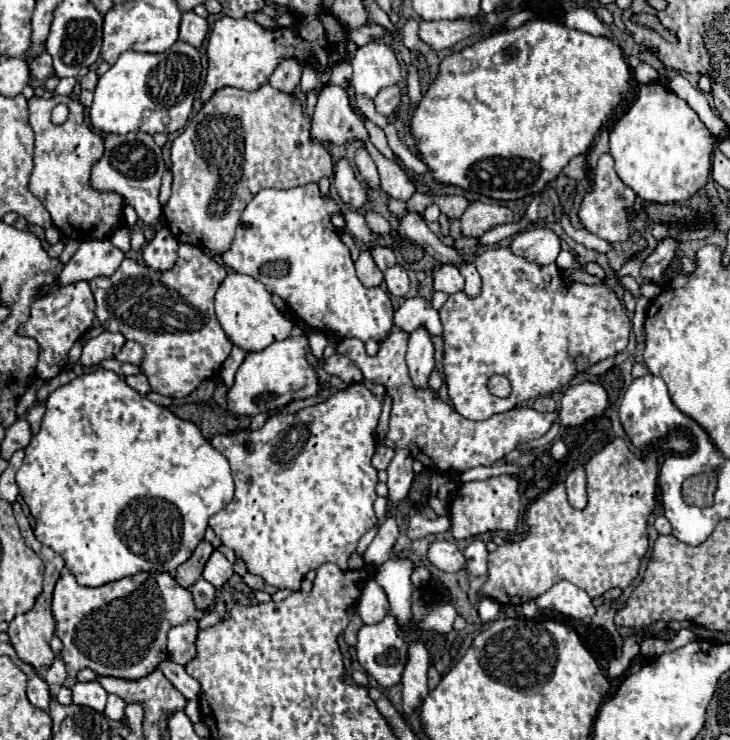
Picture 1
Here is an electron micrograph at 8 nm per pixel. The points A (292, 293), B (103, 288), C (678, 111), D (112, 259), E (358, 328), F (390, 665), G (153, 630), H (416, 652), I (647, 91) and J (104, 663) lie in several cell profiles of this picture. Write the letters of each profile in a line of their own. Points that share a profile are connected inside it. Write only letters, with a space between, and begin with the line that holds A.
A E
B
C I
D
F
G J
H

